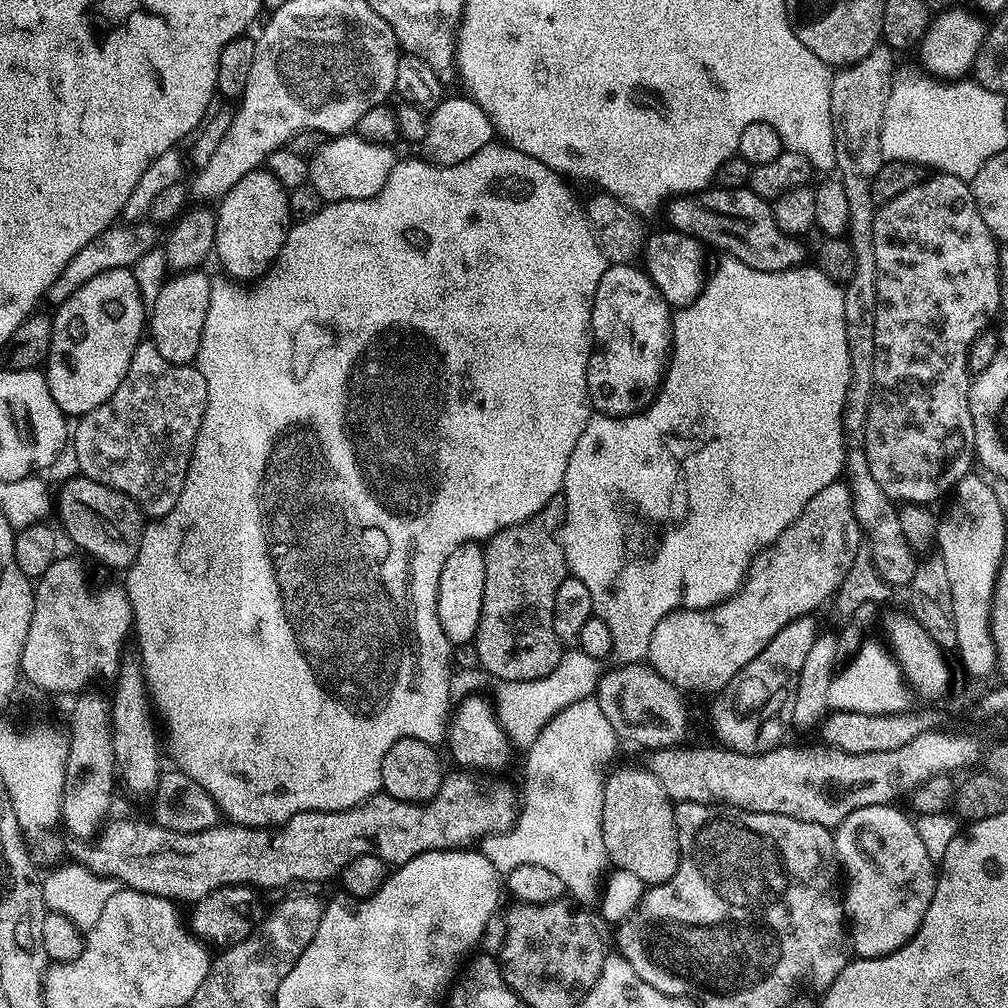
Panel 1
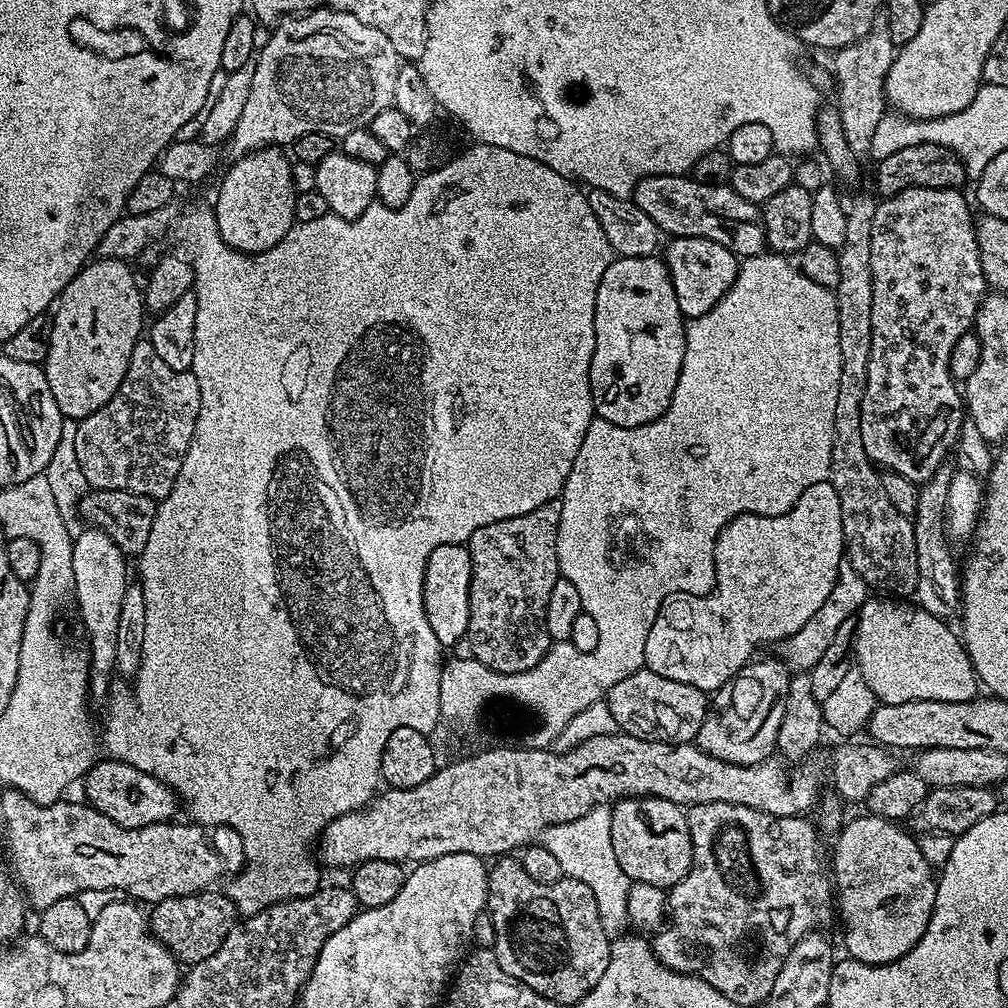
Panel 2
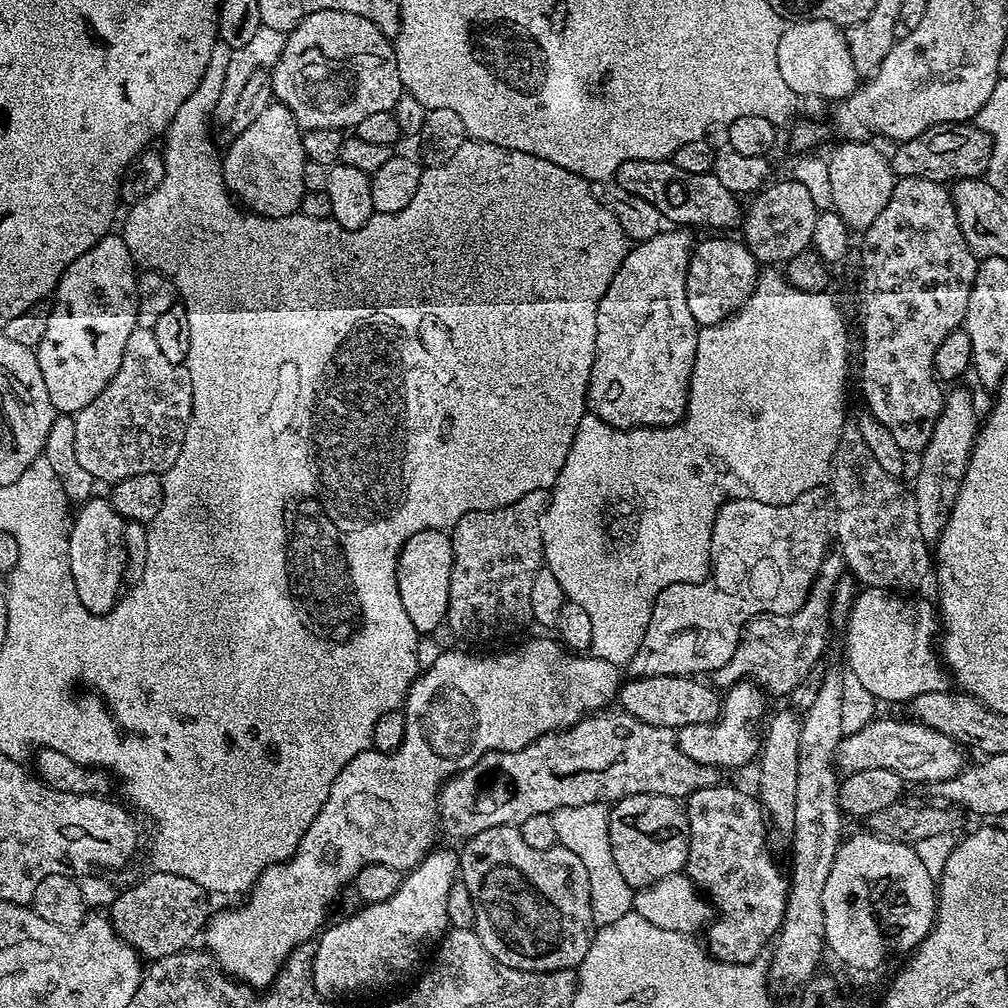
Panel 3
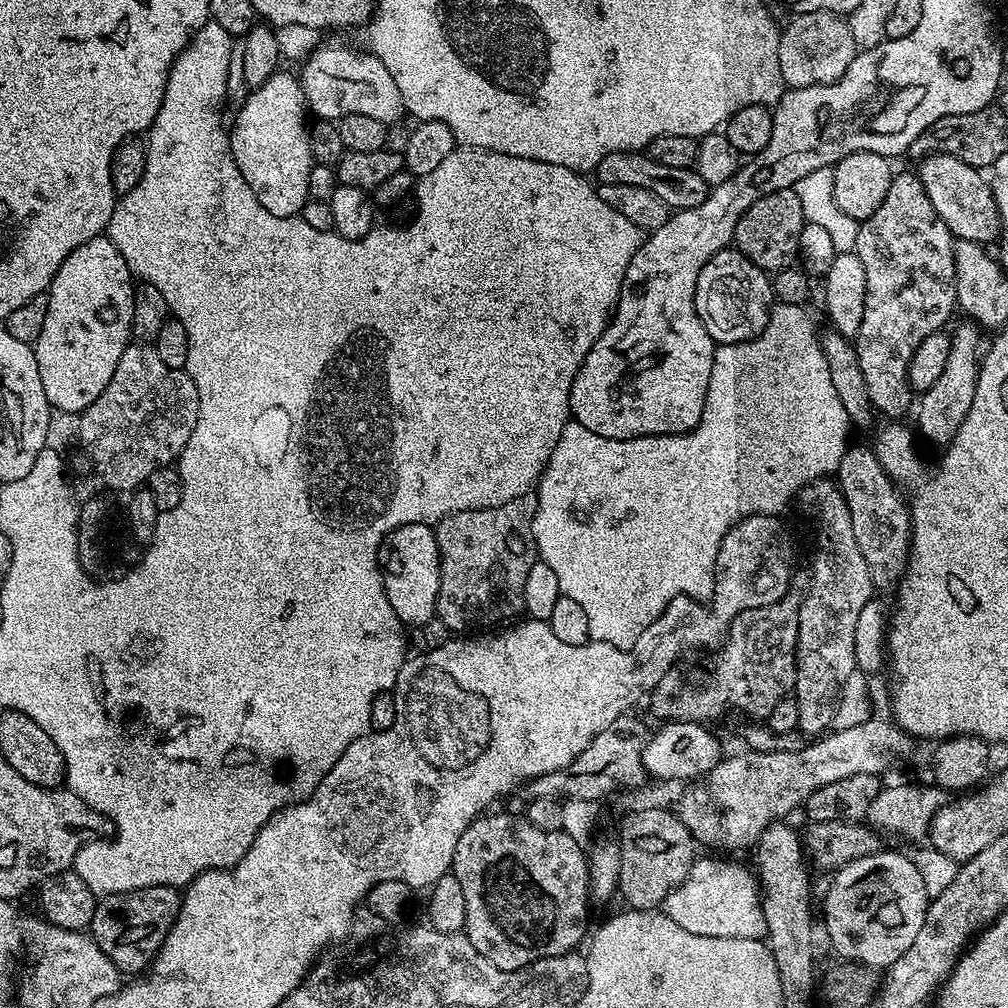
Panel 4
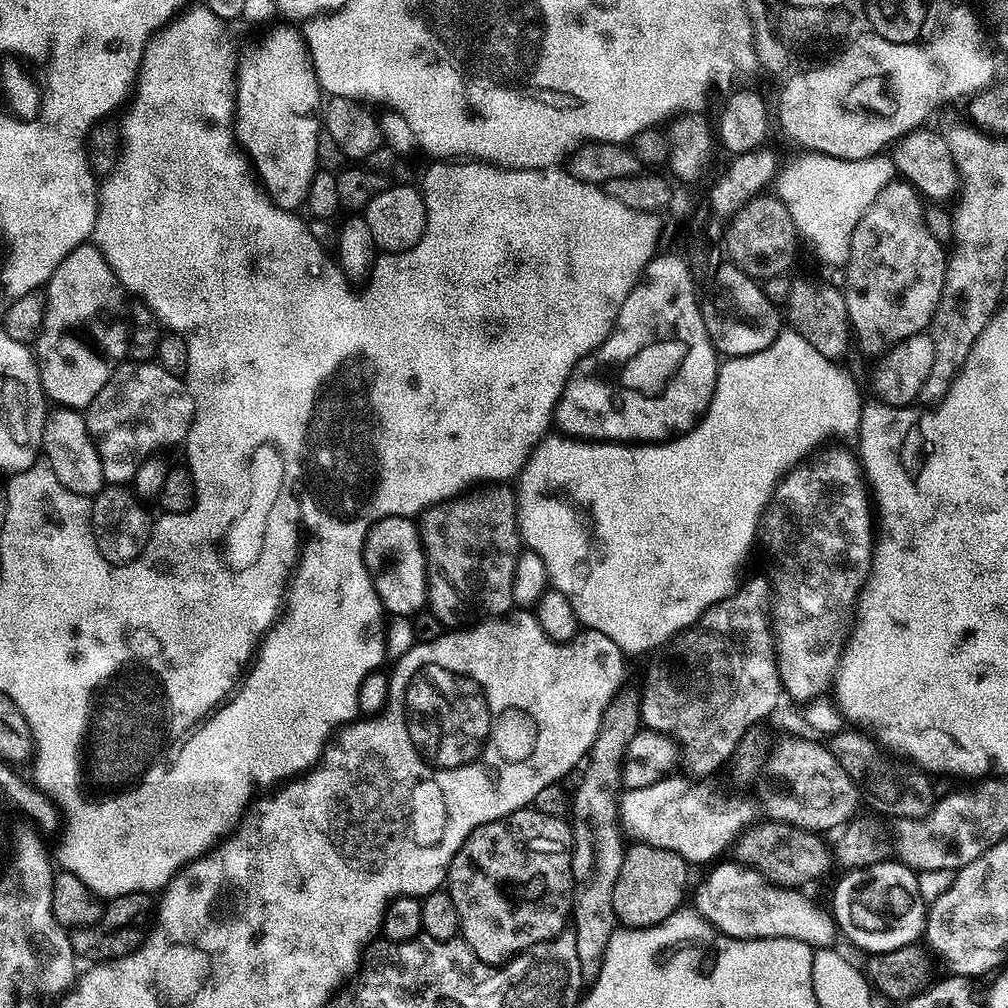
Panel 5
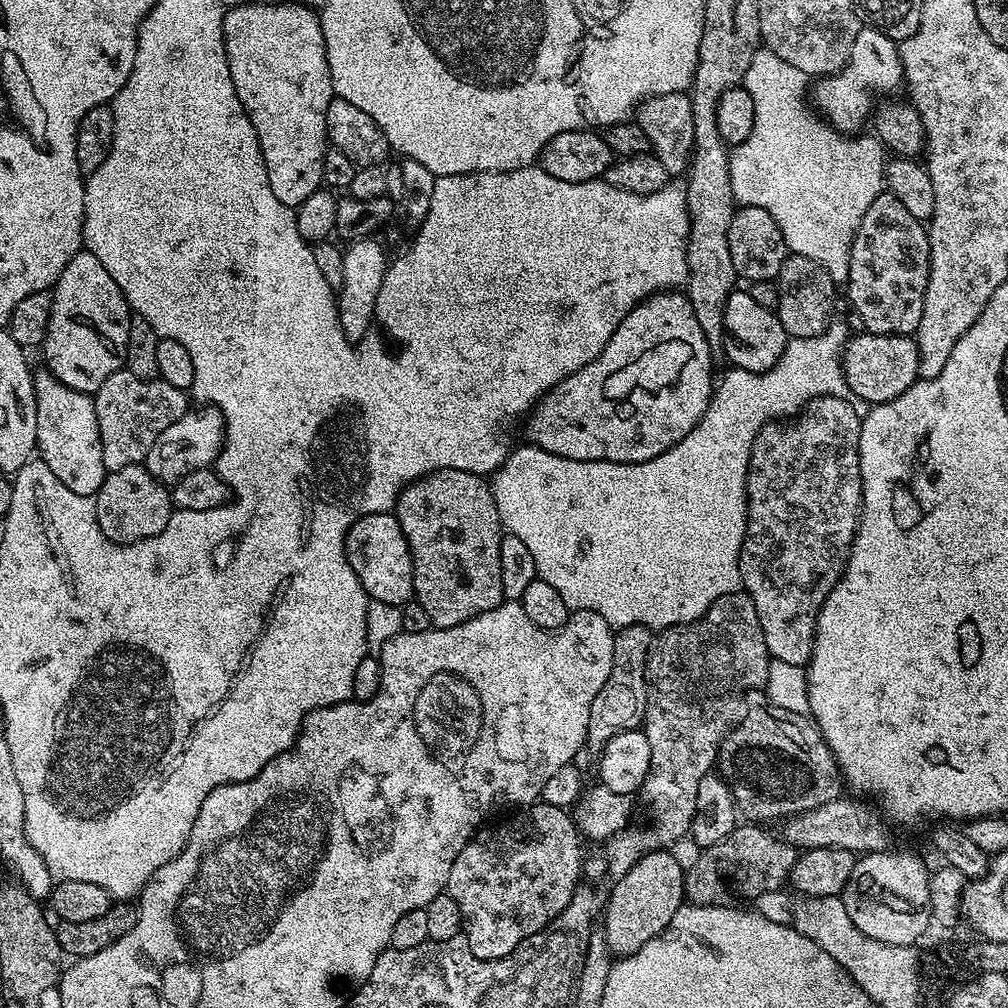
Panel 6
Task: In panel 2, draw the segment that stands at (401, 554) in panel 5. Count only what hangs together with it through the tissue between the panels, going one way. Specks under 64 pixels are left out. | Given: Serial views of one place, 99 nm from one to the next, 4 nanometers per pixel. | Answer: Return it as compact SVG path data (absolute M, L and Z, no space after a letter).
M447 544L438 546L430 554L424 571L424 609L426 622L430 622L430 630L434 630L434 638L438 638L441 649L451 649L453 644L465 639L470 622L470 578L472 563L470 554L464 544Z

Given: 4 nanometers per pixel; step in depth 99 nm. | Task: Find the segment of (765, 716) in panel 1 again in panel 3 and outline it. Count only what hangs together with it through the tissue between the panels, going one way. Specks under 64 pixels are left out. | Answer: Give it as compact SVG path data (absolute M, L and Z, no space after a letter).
M741 682L727 689L722 700L720 719L713 724L699 724L679 729L678 747L686 758L703 764L705 769L744 768L757 759L762 745L762 721L766 692L759 683Z

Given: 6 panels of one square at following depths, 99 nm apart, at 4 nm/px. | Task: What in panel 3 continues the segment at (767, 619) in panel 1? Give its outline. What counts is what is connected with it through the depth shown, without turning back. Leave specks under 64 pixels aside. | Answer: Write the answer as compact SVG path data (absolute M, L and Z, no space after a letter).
M807 492L798 497L794 502L789 504L763 504L757 500L727 500L718 510L718 514L712 523L712 541L710 542L710 550L708 558L710 561L710 575L703 582L693 584L691 586L673 586L662 590L662 594L658 594L656 599L656 611L653 612L650 622L646 626L646 634L640 643L640 649L634 654L630 665L631 671L636 672L637 677L642 676L691 676L693 678L703 677L703 672L714 674L722 666L726 666L726 662L730 662L730 658L734 658L734 650L740 641L740 635L744 632L744 627L752 620L764 618L787 618L801 608L806 602L806 598L812 589L812 583L816 581L816 576L820 572L820 567L824 561L824 557L829 555L828 540L830 544L830 512L824 504L819 500L816 492Z

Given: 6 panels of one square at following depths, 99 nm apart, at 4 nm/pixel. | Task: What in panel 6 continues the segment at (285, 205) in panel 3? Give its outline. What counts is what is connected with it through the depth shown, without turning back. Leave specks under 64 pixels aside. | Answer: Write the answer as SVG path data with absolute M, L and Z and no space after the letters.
M241 2L236 8L227 9L223 13L222 25L224 30L224 52L228 56L230 78L234 82L234 90L238 94L242 106L249 116L252 117L252 125L258 134L258 142L262 150L266 174L270 178L270 190L274 190L274 198L278 198L278 202L289 206L298 206L306 198L310 198L310 194L321 191L322 161L324 161L324 151L330 146L326 114L324 112L328 109L328 103L334 99L334 93L332 90L332 79L330 78L330 66L326 58L327 43L322 34L319 15L315 11L311 12L304 4L283 4L283 2L277 2L274 5L266 5L263 2L257 2L257 4Z

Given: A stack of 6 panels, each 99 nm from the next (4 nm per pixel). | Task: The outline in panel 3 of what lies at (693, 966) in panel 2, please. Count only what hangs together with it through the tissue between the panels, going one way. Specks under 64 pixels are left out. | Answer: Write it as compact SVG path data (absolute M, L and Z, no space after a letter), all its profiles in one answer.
M715 786L693 792L687 801L686 811L690 838L686 875L718 913L718 919L707 929L709 932L706 947L716 959L724 961L725 964L755 965L755 960L763 954L764 947L768 943L769 947L777 939L784 925L784 912L788 909L790 889L789 877L780 873L780 868L768 849L770 828L766 823L765 811L755 795L747 796L736 788Z

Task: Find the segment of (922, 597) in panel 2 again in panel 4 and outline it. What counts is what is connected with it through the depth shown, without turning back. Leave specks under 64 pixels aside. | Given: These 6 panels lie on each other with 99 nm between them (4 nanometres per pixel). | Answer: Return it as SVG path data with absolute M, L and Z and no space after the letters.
M972 322L960 324L956 328L956 333L951 333L952 346L950 355L946 358L946 367L942 370L933 386L930 386L918 400L918 407L915 409L916 420L920 423L920 430L928 440L947 441L962 426L970 406L974 402L974 390L977 384L977 374L979 372L978 352L976 347L980 344L981 333L977 325Z

